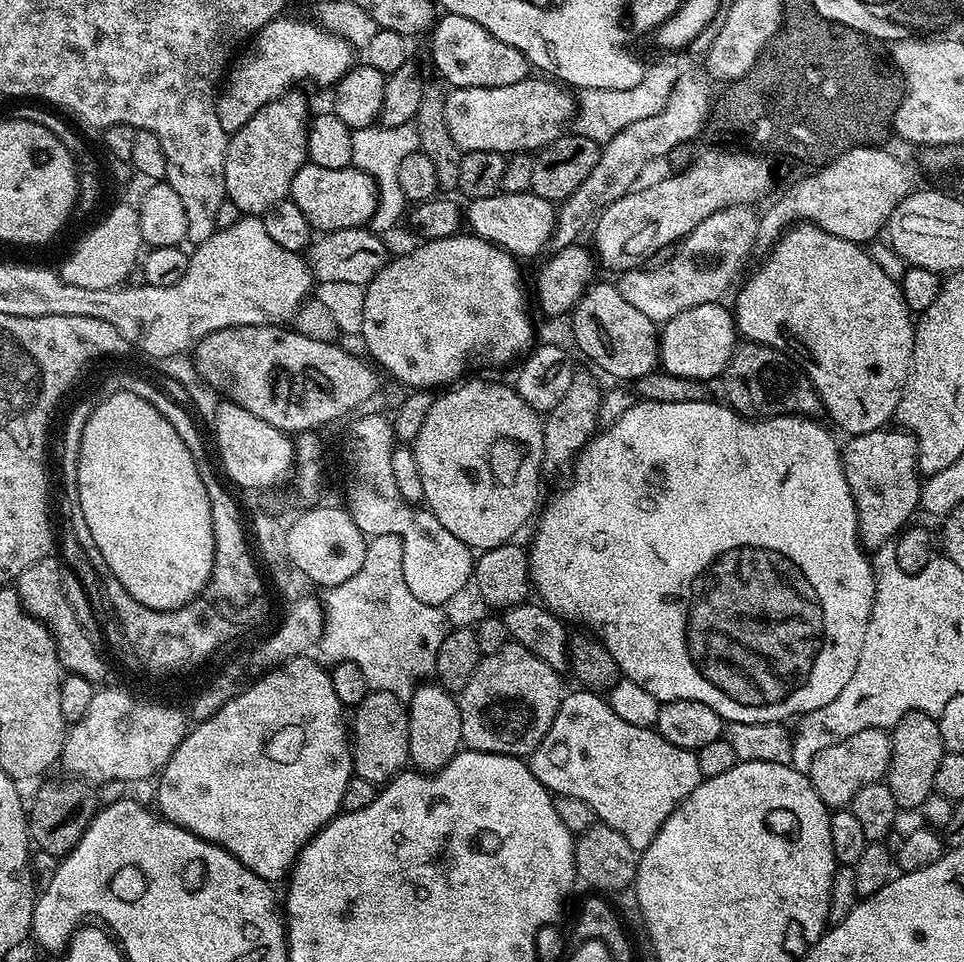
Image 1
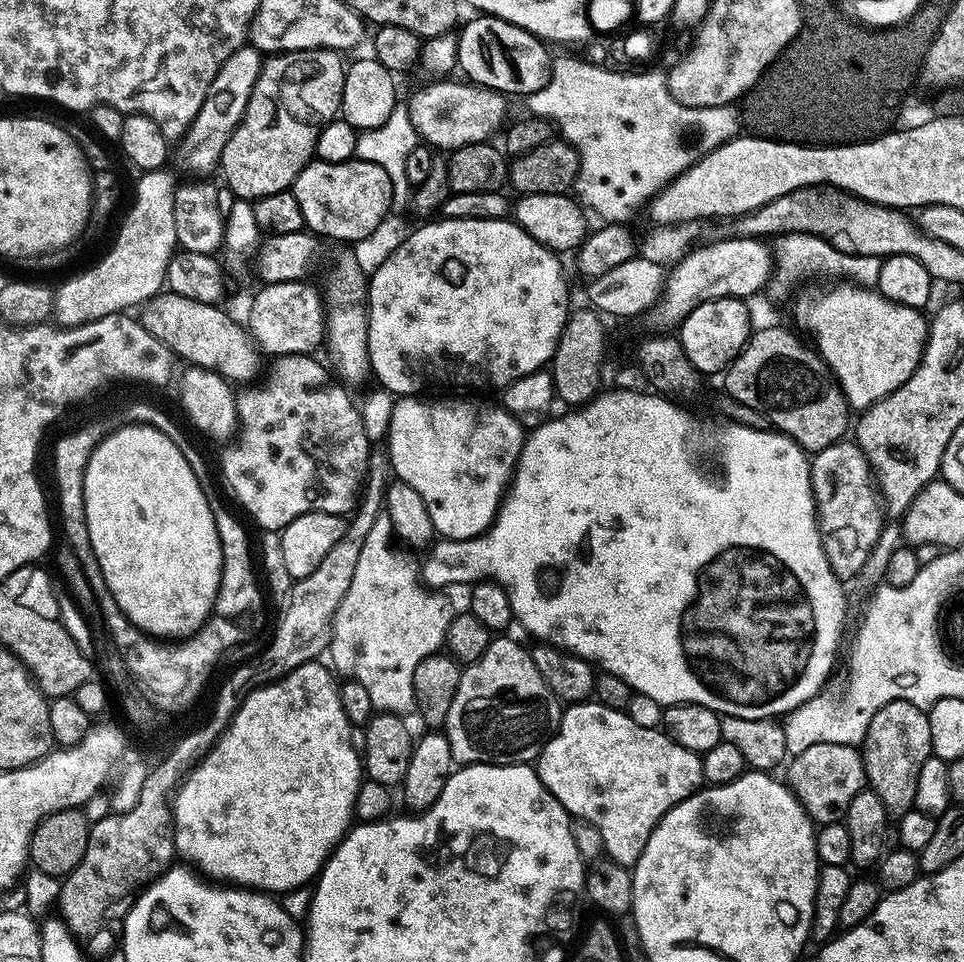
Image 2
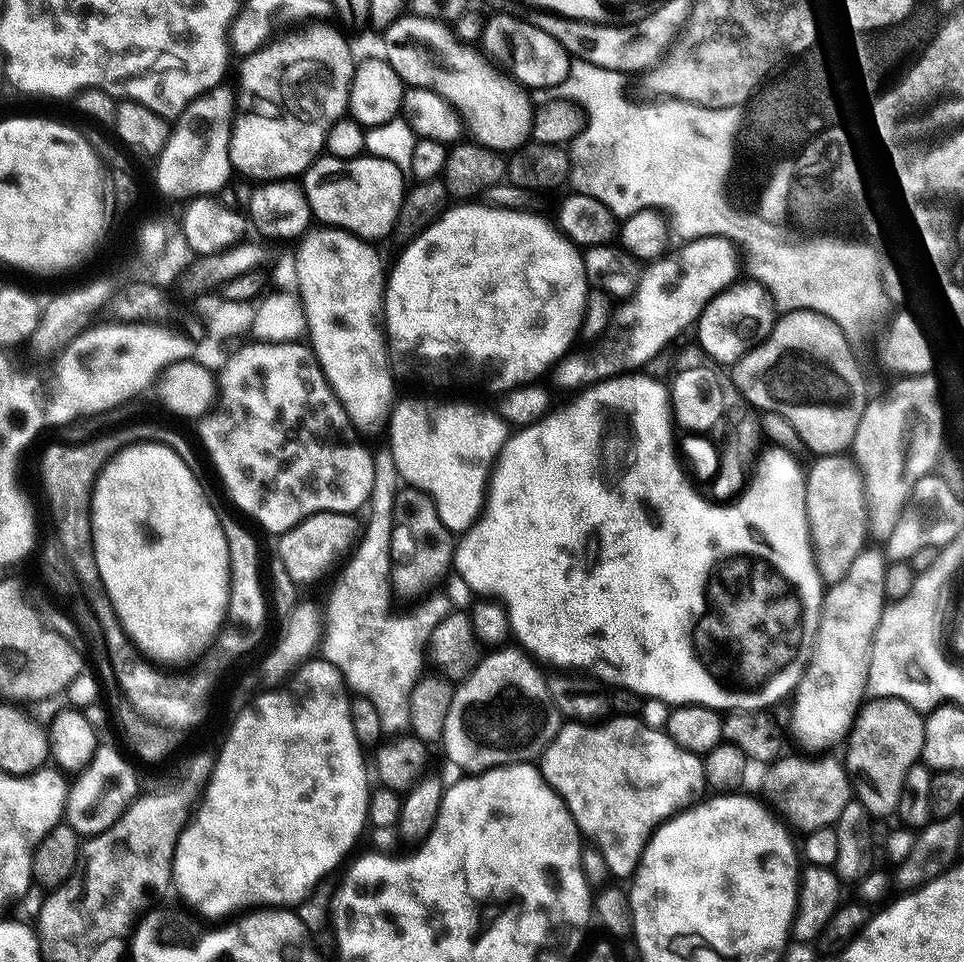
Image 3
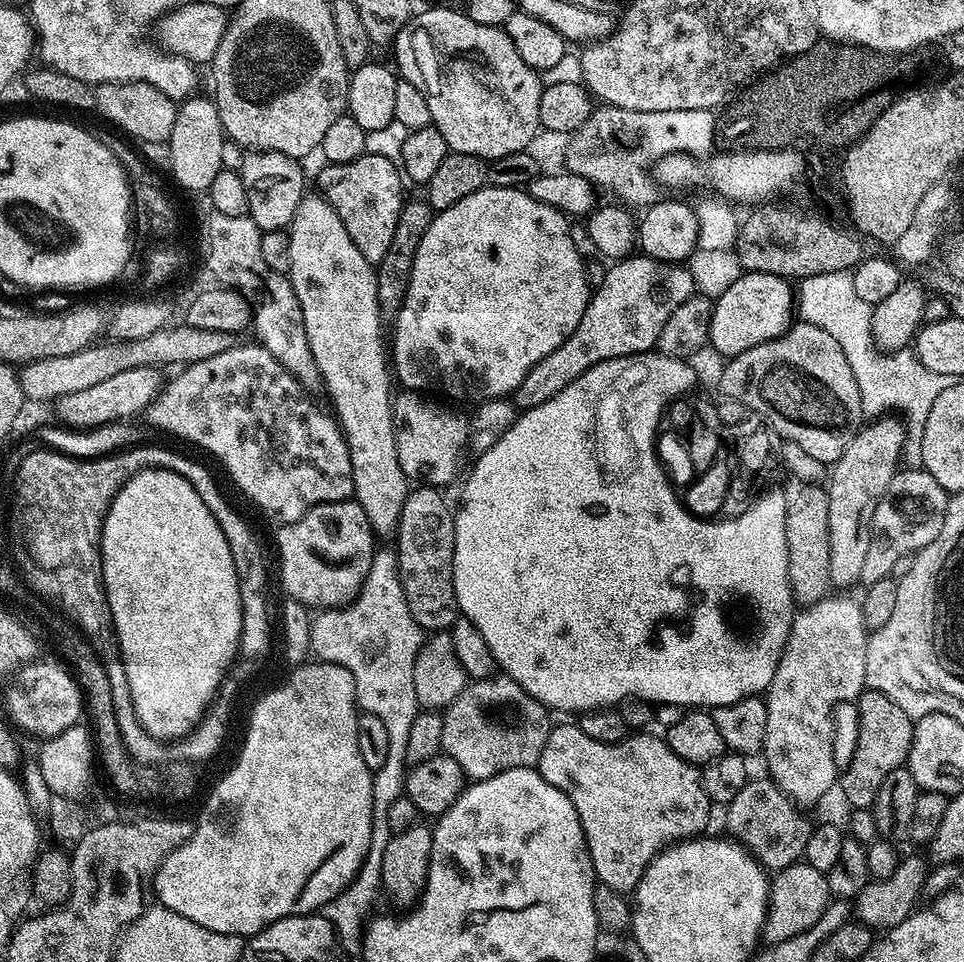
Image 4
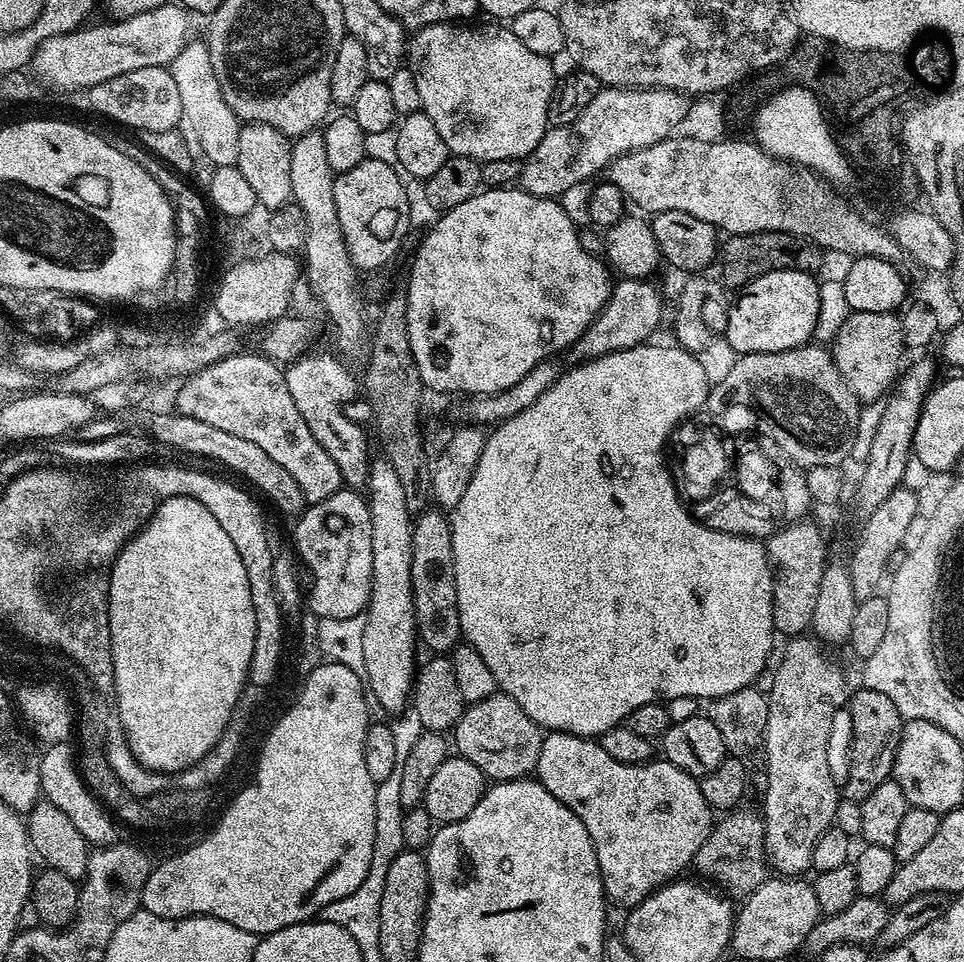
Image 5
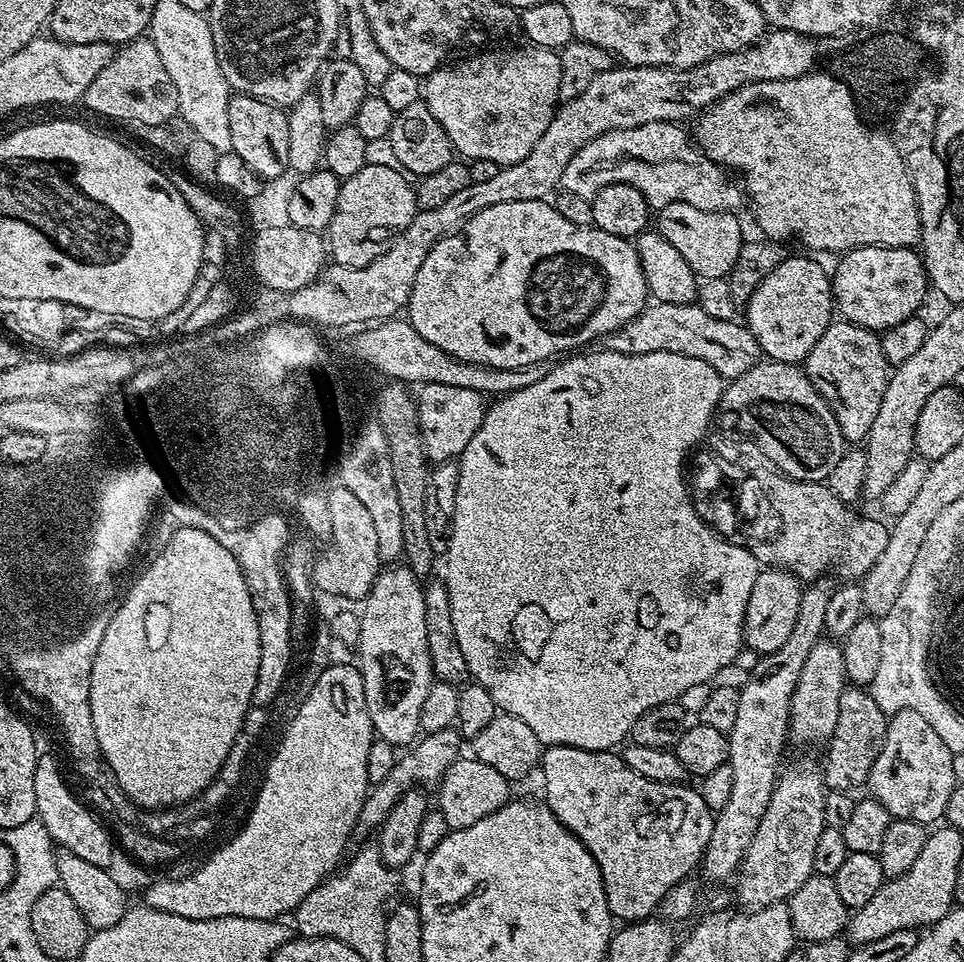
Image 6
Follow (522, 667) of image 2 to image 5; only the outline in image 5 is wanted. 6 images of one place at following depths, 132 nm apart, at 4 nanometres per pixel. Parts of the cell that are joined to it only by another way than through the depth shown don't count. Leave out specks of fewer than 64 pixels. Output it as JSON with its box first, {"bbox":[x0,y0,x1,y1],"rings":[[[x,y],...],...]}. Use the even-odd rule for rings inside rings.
{"bbox":[454,690,545,781],"rings":[[[498,690],[490,698],[482,698],[482,702],[465,707],[454,729],[454,748],[465,760],[474,762],[489,781],[523,780],[535,773],[538,766],[538,754],[542,754],[544,737],[545,733],[539,724],[532,721],[530,714],[526,714],[526,710],[522,710],[522,706],[518,706],[514,698]]]}

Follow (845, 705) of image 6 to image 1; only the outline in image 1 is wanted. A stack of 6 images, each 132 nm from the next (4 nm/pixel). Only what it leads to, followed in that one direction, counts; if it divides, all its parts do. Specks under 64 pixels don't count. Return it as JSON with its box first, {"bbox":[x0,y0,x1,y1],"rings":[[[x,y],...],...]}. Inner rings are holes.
{"bbox":[886,712,945,809],"rings":[[[907,712],[890,732],[892,738],[892,757],[888,767],[886,783],[890,794],[894,794],[897,809],[923,809],[926,798],[934,792],[934,774],[945,754],[942,730],[939,719],[927,716],[925,712]]]}

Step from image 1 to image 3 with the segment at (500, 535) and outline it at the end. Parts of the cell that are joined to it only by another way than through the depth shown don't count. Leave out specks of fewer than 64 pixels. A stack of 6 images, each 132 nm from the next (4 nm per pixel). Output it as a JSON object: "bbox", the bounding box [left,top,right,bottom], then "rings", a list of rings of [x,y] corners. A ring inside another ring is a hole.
{"bbox":[386,400,510,534],"rings":[[[400,400],[392,405],[386,421],[388,428],[387,451],[392,453],[397,477],[407,487],[417,488],[432,499],[446,526],[453,534],[463,534],[472,527],[486,496],[486,485],[494,467],[494,461],[504,448],[510,435],[509,425],[495,411],[487,412],[476,404],[464,400]]]}

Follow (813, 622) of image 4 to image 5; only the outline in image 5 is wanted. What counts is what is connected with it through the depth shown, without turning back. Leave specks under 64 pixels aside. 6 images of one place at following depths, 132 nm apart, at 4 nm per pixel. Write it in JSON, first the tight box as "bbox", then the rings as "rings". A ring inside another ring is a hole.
{"bbox":[762,634,848,878],"rings":[[[801,634],[797,637],[789,639],[787,646],[782,654],[782,660],[774,674],[774,680],[770,690],[768,689],[768,708],[767,708],[767,728],[764,731],[764,742],[762,752],[766,754],[766,792],[764,794],[764,808],[762,807],[762,815],[764,817],[764,855],[768,857],[768,863],[773,873],[779,874],[784,878],[796,878],[804,871],[807,873],[812,867],[812,851],[814,850],[814,842],[818,842],[818,838],[822,838],[822,834],[828,828],[833,827],[836,807],[840,804],[840,790],[830,778],[828,769],[826,745],[828,744],[828,735],[830,733],[830,725],[832,716],[835,714],[838,706],[843,705],[848,696],[846,690],[846,682],[844,674],[840,667],[836,666],[823,652],[821,643],[815,637]]]}

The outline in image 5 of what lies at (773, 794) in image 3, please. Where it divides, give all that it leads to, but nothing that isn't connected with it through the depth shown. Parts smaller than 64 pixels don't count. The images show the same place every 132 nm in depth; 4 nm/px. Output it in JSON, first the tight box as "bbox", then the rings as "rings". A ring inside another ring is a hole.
{"bbox":[694,806,770,898],"rings":[[[747,806],[721,815],[713,823],[712,833],[706,838],[706,842],[702,842],[694,868],[704,876],[712,876],[713,882],[721,884],[729,897],[743,898],[758,890],[758,886],[762,886],[770,876],[768,857],[764,855],[763,815],[757,809],[755,812]]]}

